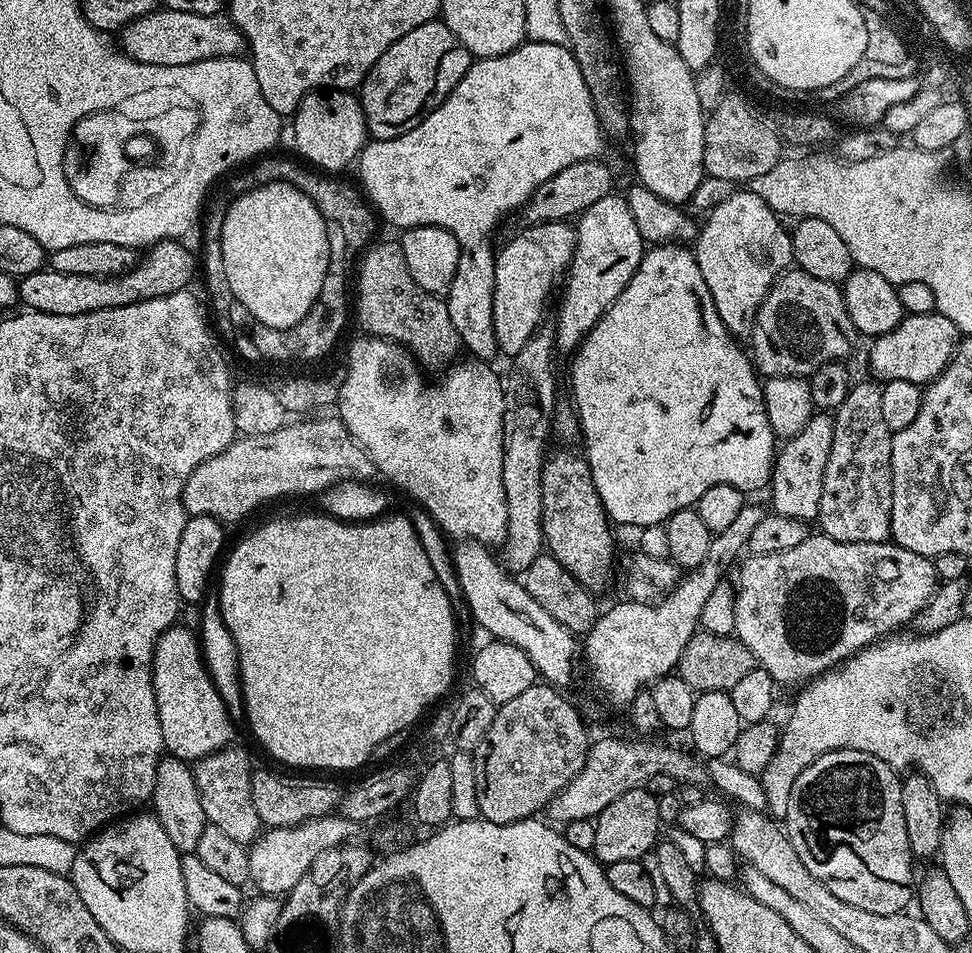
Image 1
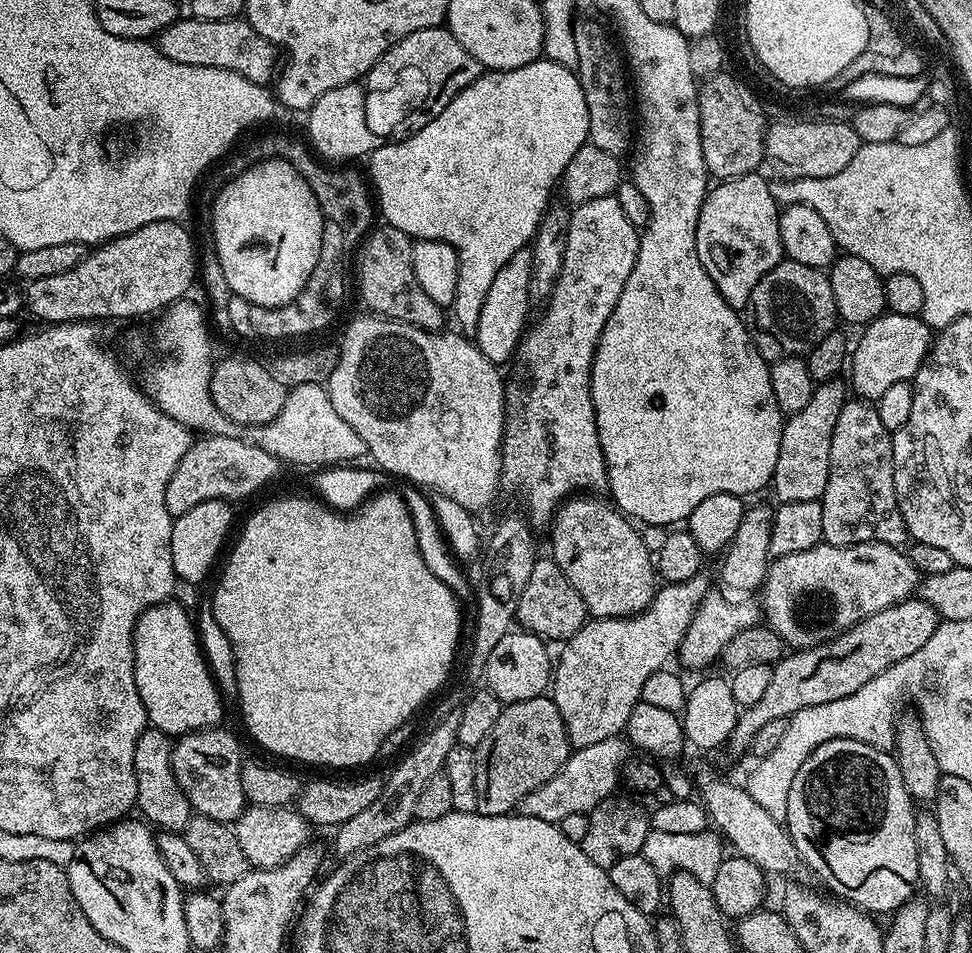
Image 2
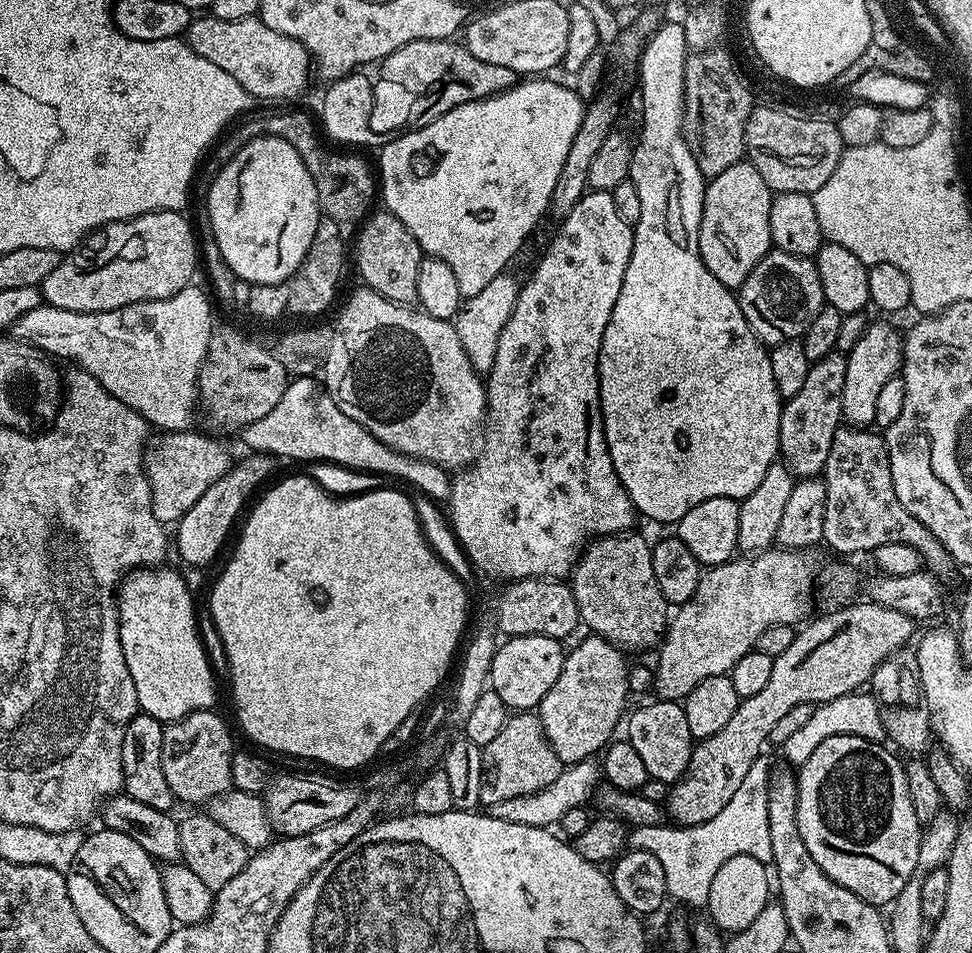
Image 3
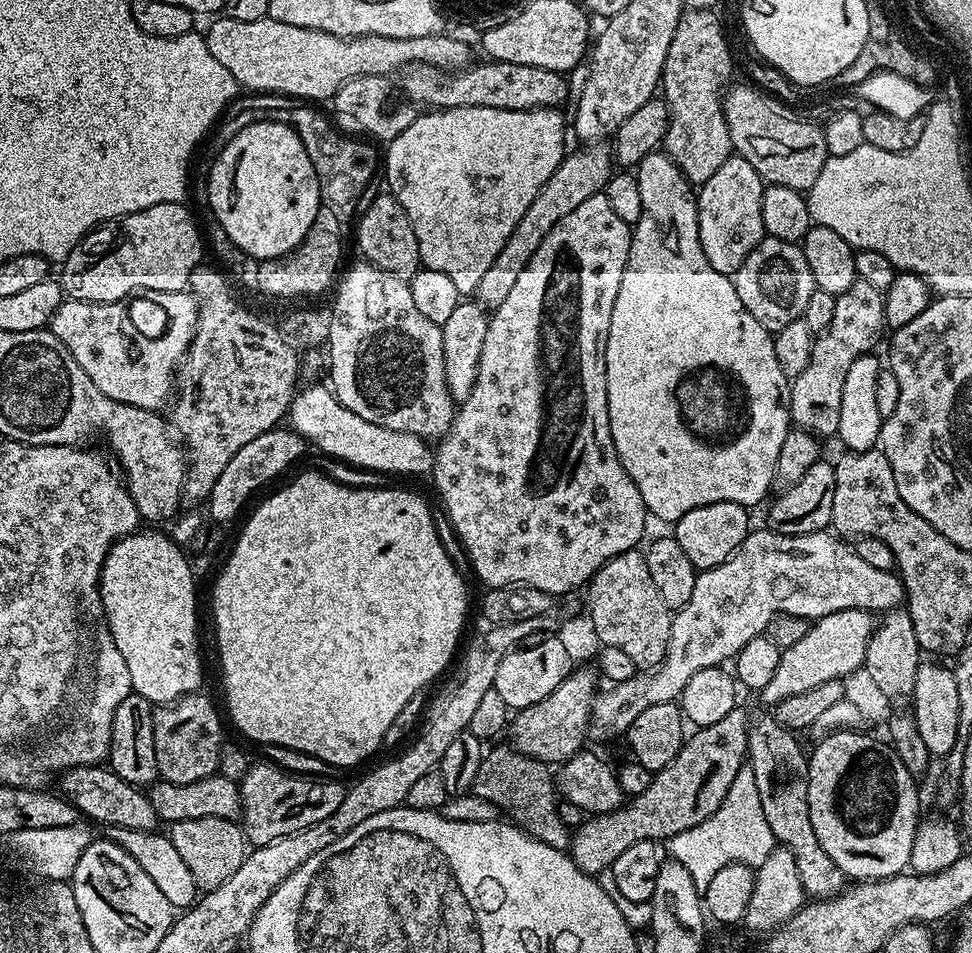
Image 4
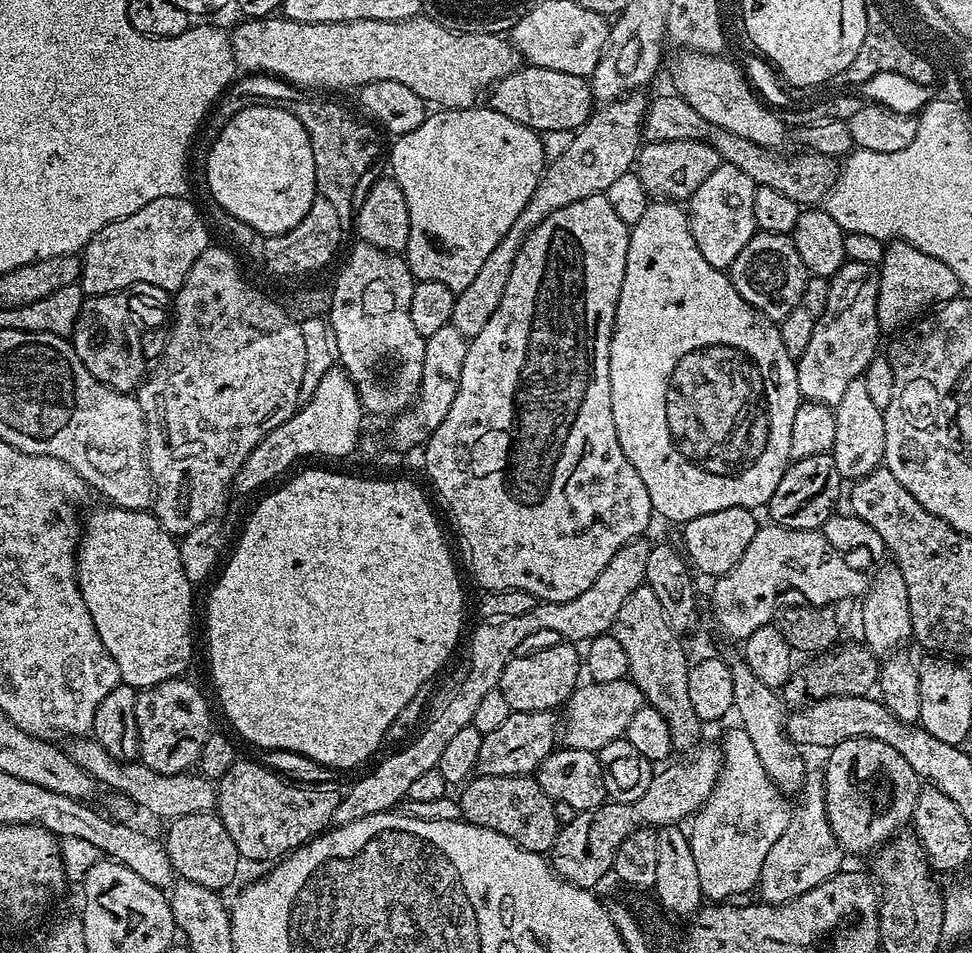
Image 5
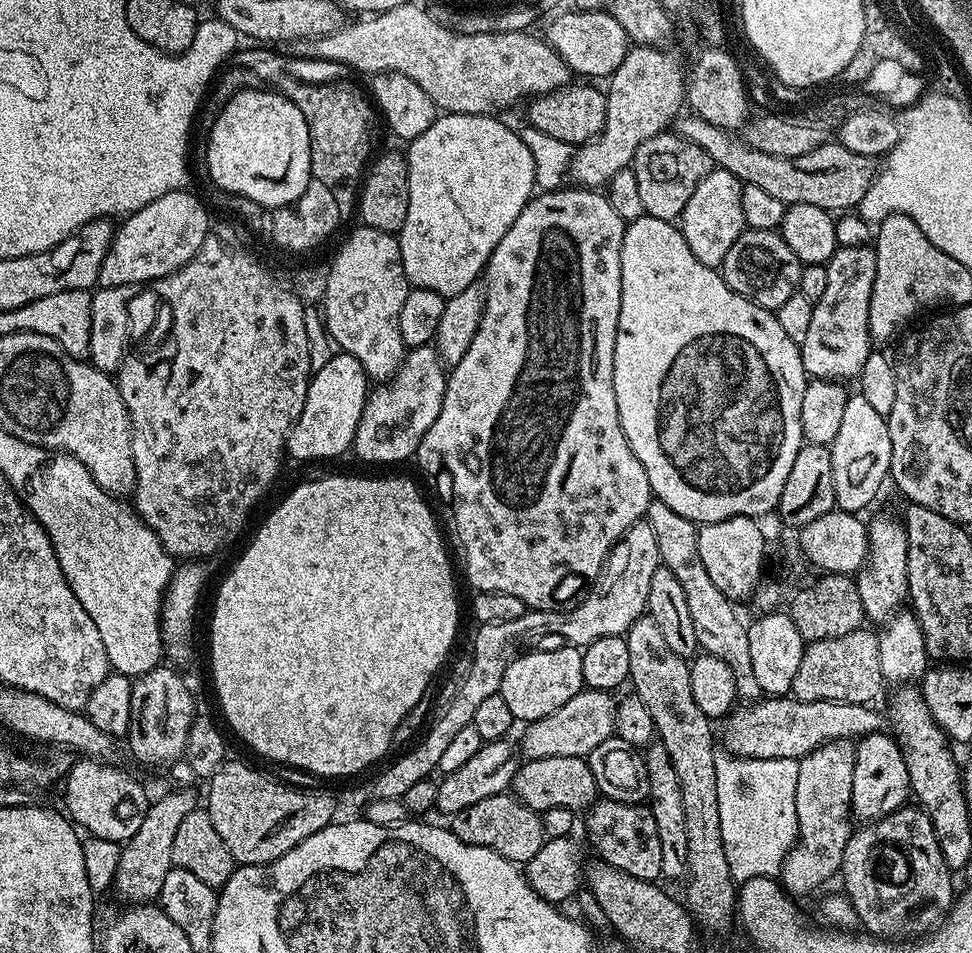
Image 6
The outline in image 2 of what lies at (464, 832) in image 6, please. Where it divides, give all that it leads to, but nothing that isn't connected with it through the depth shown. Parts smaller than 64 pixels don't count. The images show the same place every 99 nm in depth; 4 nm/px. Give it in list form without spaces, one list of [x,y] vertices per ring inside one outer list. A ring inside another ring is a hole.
[[[545,694],[526,698],[526,702],[503,705],[494,730],[482,738],[474,751],[474,782],[478,785],[476,811],[482,816],[507,816],[530,790],[538,790],[542,782],[550,782],[562,770],[570,755],[570,745],[562,714],[558,714],[551,695]]]

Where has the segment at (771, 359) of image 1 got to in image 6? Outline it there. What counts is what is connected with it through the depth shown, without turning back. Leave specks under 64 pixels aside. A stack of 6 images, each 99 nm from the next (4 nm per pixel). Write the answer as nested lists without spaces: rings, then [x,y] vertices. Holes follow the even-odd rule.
[[[748,228],[730,246],[722,265],[722,275],[732,289],[752,300],[758,306],[775,310],[787,302],[791,296],[797,295],[800,287],[800,269],[802,265],[798,254],[786,246],[779,231],[754,230]]]

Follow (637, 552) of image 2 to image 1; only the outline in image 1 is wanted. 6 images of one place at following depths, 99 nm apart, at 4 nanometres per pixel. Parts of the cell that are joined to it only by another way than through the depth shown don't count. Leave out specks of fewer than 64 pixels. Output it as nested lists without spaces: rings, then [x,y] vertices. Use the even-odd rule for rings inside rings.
[[[579,451],[576,452],[556,452],[553,456],[551,453],[544,461],[544,469],[540,475],[544,542],[550,555],[562,562],[562,566],[566,566],[566,570],[570,570],[570,574],[574,574],[580,584],[589,590],[597,590],[596,588],[606,587],[612,576],[612,563],[616,560],[616,540],[612,537],[613,525],[598,498],[587,459]]]

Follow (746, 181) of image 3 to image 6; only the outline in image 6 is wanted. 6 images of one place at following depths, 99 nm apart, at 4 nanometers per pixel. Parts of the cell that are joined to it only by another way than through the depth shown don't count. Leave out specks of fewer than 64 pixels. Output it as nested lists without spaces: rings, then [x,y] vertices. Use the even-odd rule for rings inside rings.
[[[713,167],[698,187],[694,194],[690,194],[690,202],[686,202],[684,213],[678,218],[678,227],[686,238],[686,246],[690,246],[694,258],[706,266],[719,269],[723,265],[730,246],[738,242],[738,238],[746,231],[742,218],[742,190],[744,185],[730,170]]]

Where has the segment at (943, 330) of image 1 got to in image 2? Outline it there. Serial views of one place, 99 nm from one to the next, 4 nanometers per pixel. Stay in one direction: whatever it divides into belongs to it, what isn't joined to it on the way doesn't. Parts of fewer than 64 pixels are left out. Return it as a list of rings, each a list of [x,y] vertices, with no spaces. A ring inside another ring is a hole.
[[[885,311],[883,316],[863,325],[860,341],[855,341],[850,352],[850,388],[859,399],[875,402],[882,393],[897,382],[911,382],[928,356],[934,339],[933,329],[919,316],[894,314]]]

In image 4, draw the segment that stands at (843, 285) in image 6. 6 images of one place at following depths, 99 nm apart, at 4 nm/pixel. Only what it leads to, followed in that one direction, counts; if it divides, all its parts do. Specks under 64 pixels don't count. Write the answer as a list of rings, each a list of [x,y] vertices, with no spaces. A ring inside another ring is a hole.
[[[856,280],[852,286],[834,302],[834,319],[825,332],[813,339],[810,362],[806,370],[791,381],[788,393],[788,415],[791,423],[817,438],[835,437],[838,433],[838,418],[842,410],[842,386],[846,373],[858,358],[869,355],[872,348],[886,332],[884,322],[884,293],[874,286]]]

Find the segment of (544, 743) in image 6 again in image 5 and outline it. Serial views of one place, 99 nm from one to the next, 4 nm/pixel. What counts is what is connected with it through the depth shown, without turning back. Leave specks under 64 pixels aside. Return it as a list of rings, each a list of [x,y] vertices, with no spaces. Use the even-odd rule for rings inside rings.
[[[631,678],[618,682],[581,683],[562,708],[563,747],[599,753],[602,746],[623,737],[626,726],[630,726],[630,718],[638,714],[644,703],[644,695],[640,693],[635,680]]]

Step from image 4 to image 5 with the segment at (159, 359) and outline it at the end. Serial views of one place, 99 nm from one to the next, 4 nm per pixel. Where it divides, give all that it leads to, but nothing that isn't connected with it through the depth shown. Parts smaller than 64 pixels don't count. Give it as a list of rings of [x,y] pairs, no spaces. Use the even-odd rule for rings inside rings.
[[[111,292],[105,296],[87,297],[76,319],[70,343],[78,354],[78,358],[82,358],[82,366],[86,366],[86,370],[90,370],[90,374],[94,374],[94,378],[98,378],[98,382],[102,382],[119,392],[132,394],[139,389],[145,379],[146,368],[144,372],[144,348],[140,345],[140,332],[136,329],[138,320],[132,315],[127,300],[128,296],[124,292]]]

